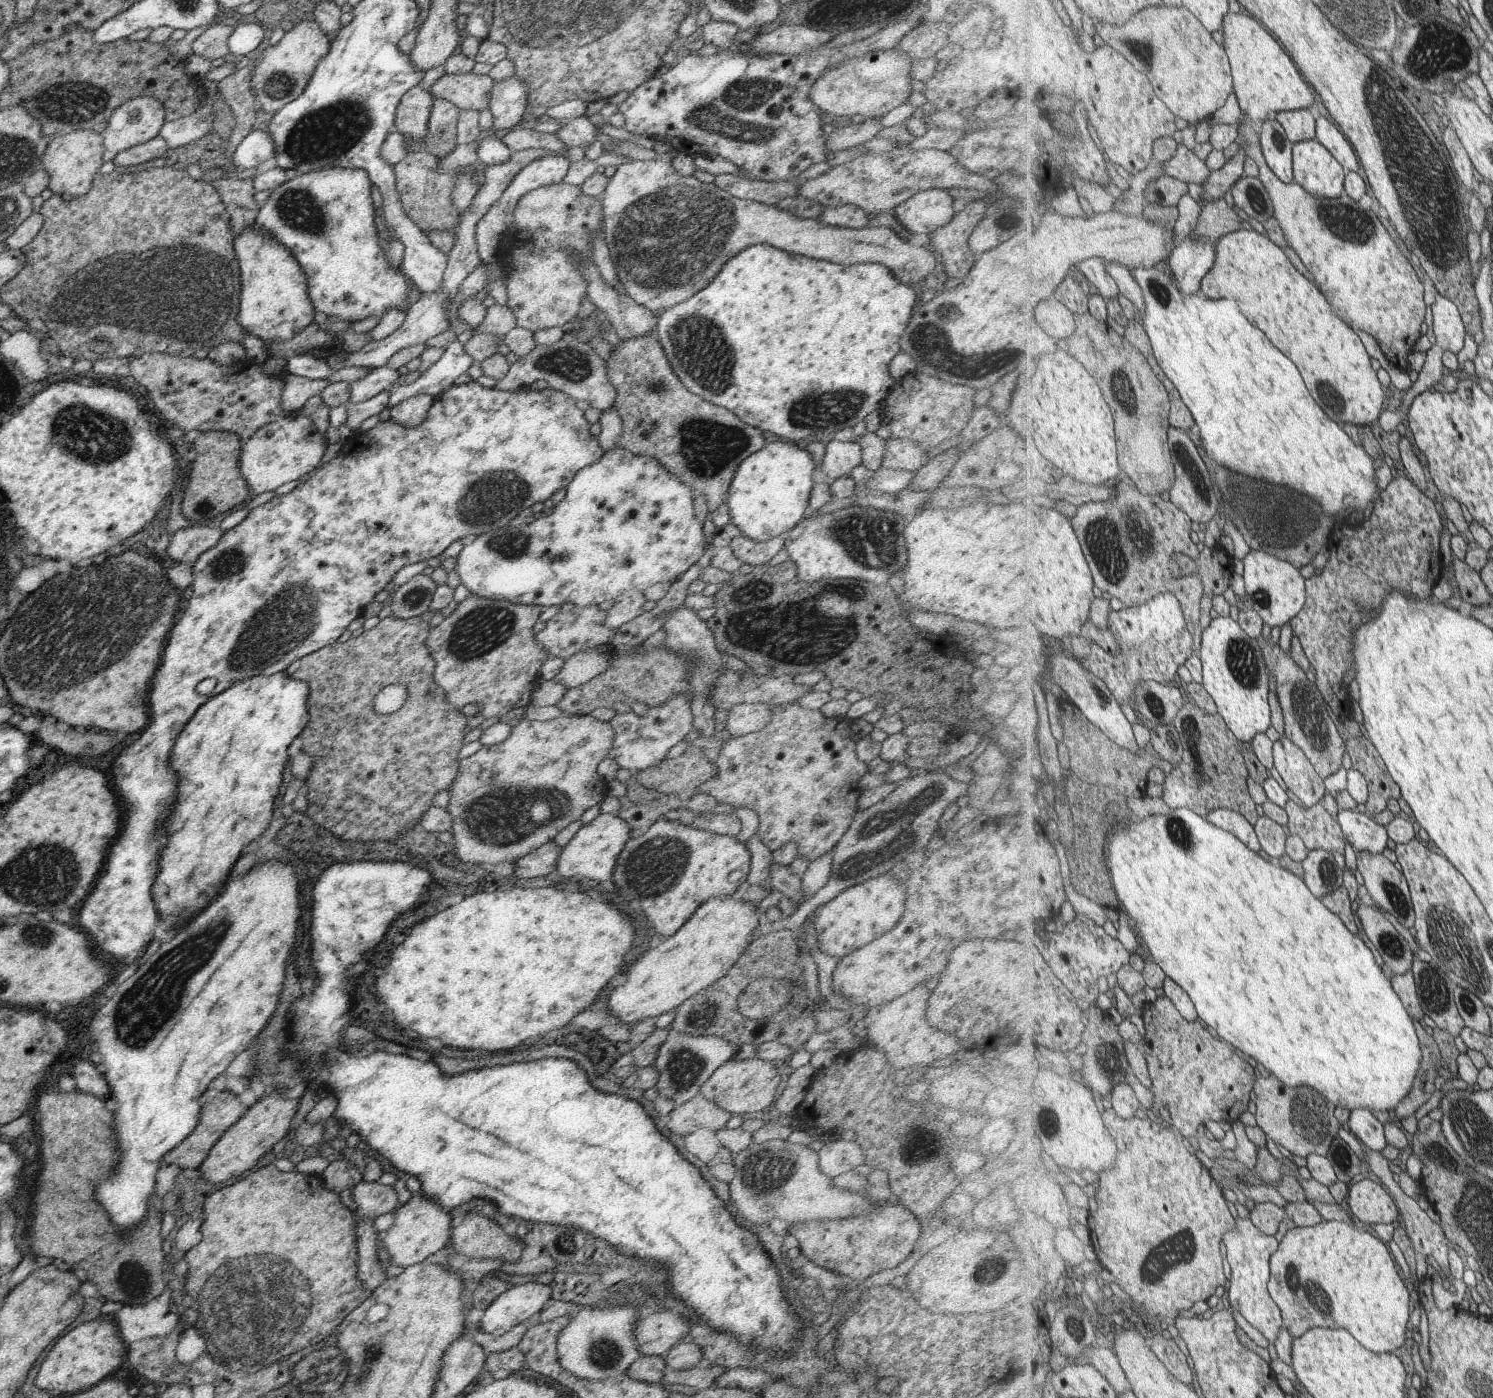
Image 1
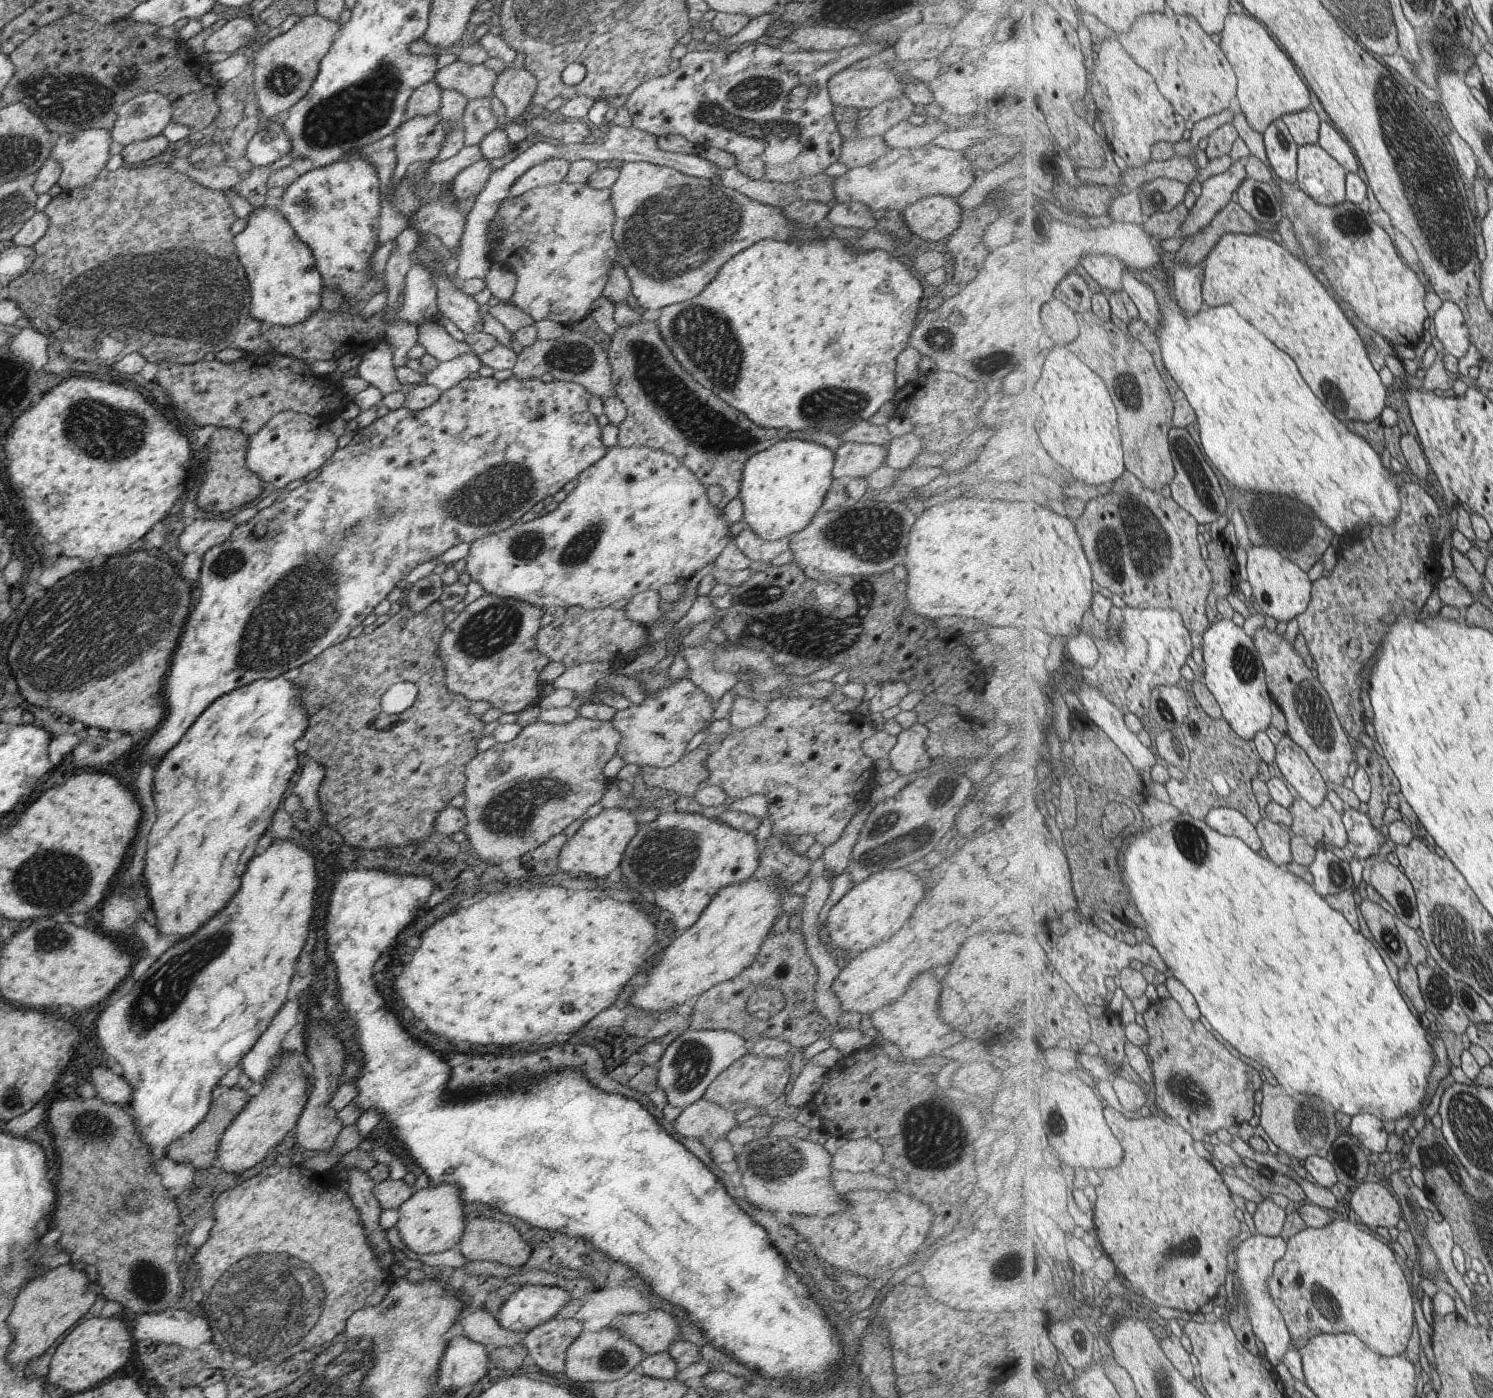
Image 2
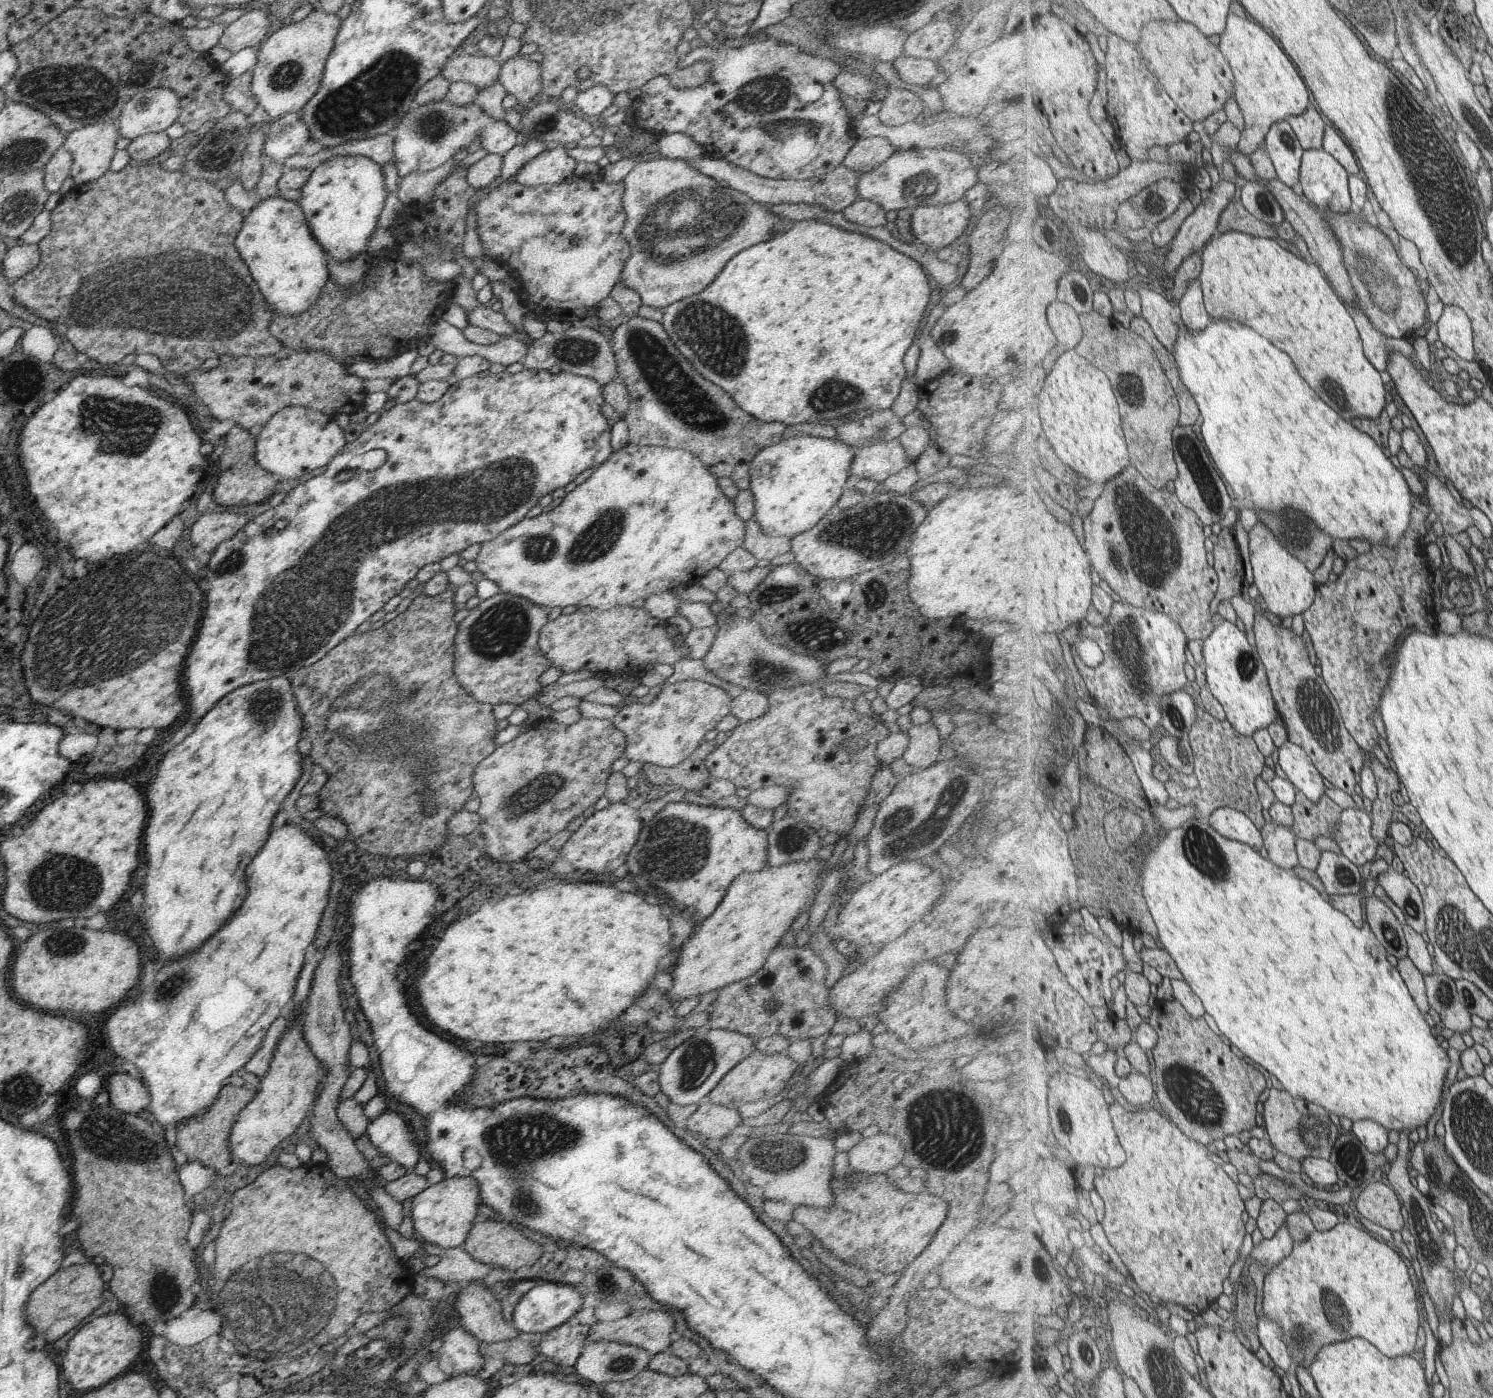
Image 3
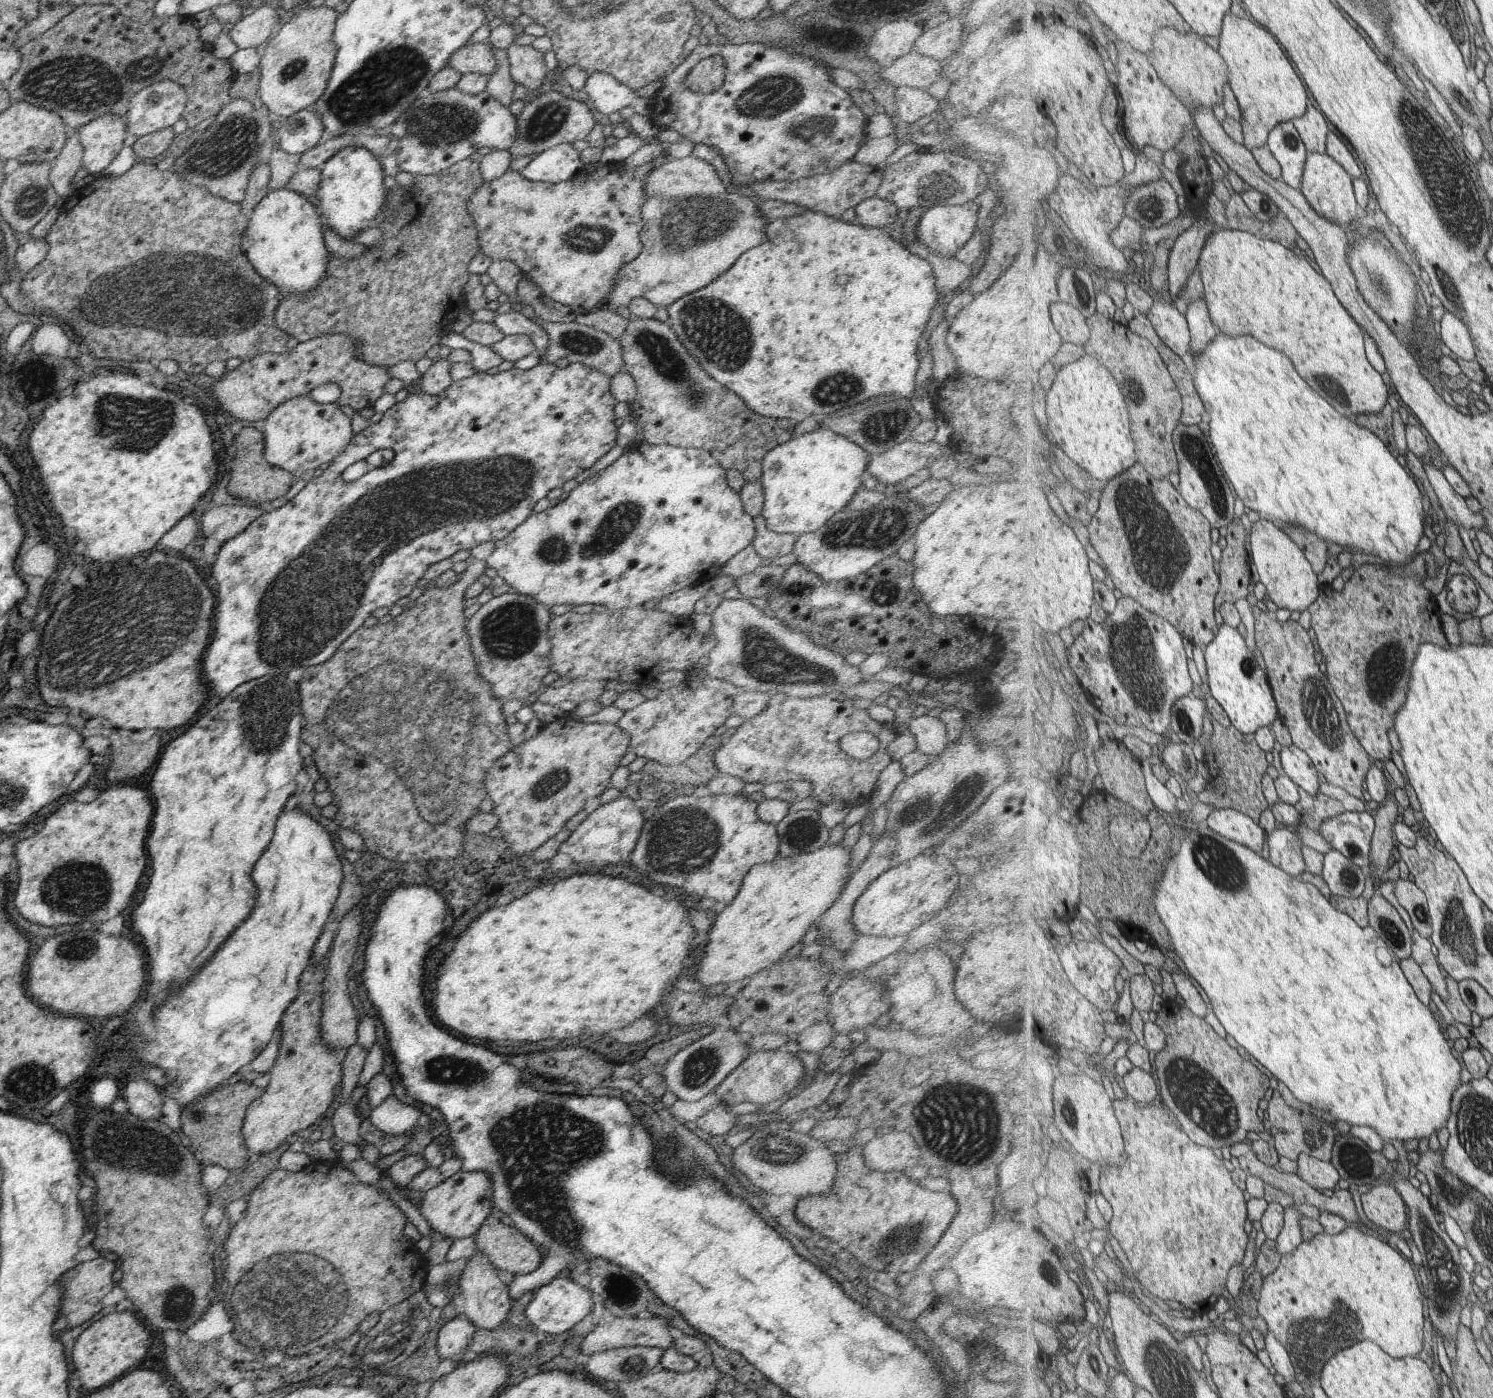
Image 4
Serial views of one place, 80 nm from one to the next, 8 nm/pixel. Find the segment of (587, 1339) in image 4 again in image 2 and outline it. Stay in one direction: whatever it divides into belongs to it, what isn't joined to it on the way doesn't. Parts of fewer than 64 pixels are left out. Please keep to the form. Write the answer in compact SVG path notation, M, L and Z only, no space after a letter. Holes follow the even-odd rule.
M650 1309L639 1315L617 1316L607 1325L613 1331L623 1332L646 1355L667 1351L678 1333L678 1322L663 1310Z

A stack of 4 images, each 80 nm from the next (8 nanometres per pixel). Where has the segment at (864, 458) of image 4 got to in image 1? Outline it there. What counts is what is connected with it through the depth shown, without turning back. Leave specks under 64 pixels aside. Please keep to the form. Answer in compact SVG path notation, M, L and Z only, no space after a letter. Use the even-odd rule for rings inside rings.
M775 440L764 444L757 452L744 458L736 468L723 505L728 506L731 524L739 528L741 535L756 541L768 541L791 530L801 519L809 504L809 494L813 488L813 456L804 445L793 441Z

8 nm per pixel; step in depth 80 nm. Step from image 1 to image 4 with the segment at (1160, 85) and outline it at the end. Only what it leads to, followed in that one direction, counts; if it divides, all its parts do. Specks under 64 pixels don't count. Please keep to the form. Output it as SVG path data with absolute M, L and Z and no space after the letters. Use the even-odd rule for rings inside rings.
M1165 28L1157 36L1155 64L1162 81L1180 98L1189 110L1203 105L1213 108L1223 104L1224 90L1227 84L1228 68L1222 54L1211 48L1202 36L1197 34L1181 34L1175 28Z

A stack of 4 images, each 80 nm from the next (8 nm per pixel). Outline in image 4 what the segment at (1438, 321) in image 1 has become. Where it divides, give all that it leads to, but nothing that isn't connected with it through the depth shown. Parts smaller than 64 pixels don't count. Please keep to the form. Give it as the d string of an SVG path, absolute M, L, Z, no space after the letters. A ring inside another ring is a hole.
M1445 311L1441 319L1441 336L1445 349L1463 360L1476 360L1476 348L1469 327L1452 312Z

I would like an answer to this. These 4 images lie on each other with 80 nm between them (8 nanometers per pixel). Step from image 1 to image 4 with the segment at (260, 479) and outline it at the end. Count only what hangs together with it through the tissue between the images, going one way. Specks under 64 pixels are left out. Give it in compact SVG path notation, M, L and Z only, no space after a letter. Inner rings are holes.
M309 394L293 397L266 416L264 457L272 467L297 475L330 463L348 445L352 434L350 418L335 403L317 403Z

